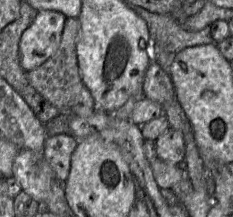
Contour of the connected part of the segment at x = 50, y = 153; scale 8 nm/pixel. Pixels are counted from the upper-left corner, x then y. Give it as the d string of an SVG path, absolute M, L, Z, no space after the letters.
M71 134L55 135L45 140L44 158L61 183L69 177L71 157L77 146L78 141Z

